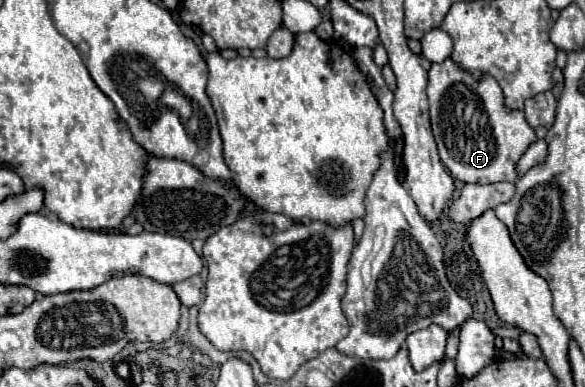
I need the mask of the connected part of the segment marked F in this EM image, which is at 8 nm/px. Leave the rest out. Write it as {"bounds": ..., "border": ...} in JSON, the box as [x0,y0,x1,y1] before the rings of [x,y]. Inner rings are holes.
{"bounds":[428,58,538,184],"border":[[[448,58],[440,64],[432,64],[430,68],[428,100],[432,132],[438,144],[440,160],[454,178],[466,184],[518,180],[516,162],[538,138],[522,112],[504,110],[502,88],[492,76],[484,76],[478,82]]]}

